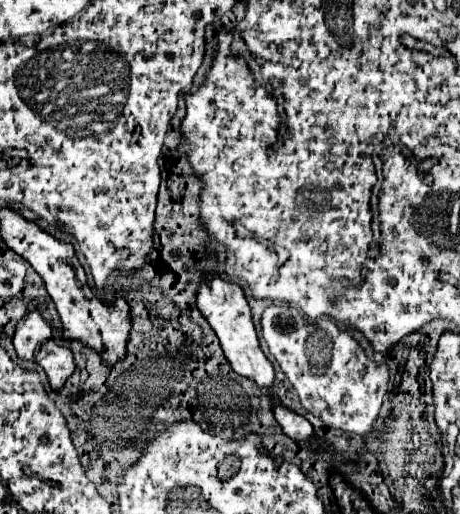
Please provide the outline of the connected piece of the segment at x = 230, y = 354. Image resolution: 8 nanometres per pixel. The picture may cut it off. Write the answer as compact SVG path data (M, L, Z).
M216 277L214 279L204 279L200 283L200 289L198 289L196 305L198 305L200 313L206 317L208 325L218 335L222 351L224 351L228 363L232 365L232 371L246 377L246 379L252 379L260 389L270 391L272 385L274 385L274 367L258 345L258 337L256 337L256 331L254 331L250 307L246 303L246 297L244 297L242 289L234 283L228 283L228 281L216 279Z

